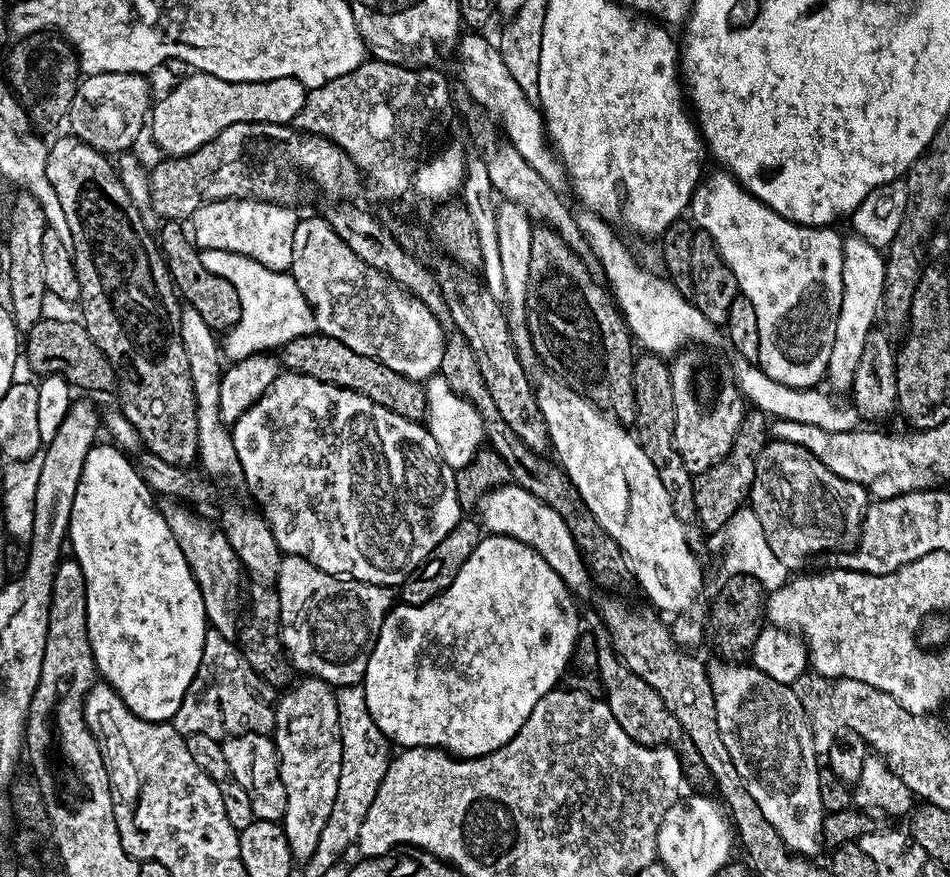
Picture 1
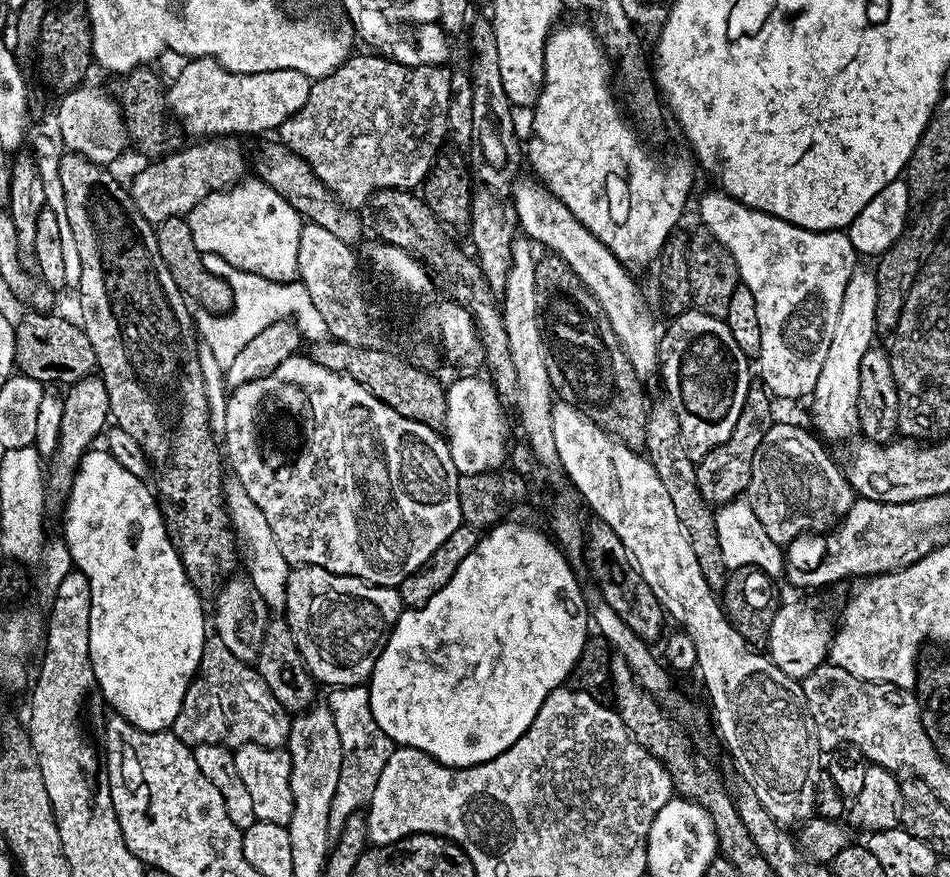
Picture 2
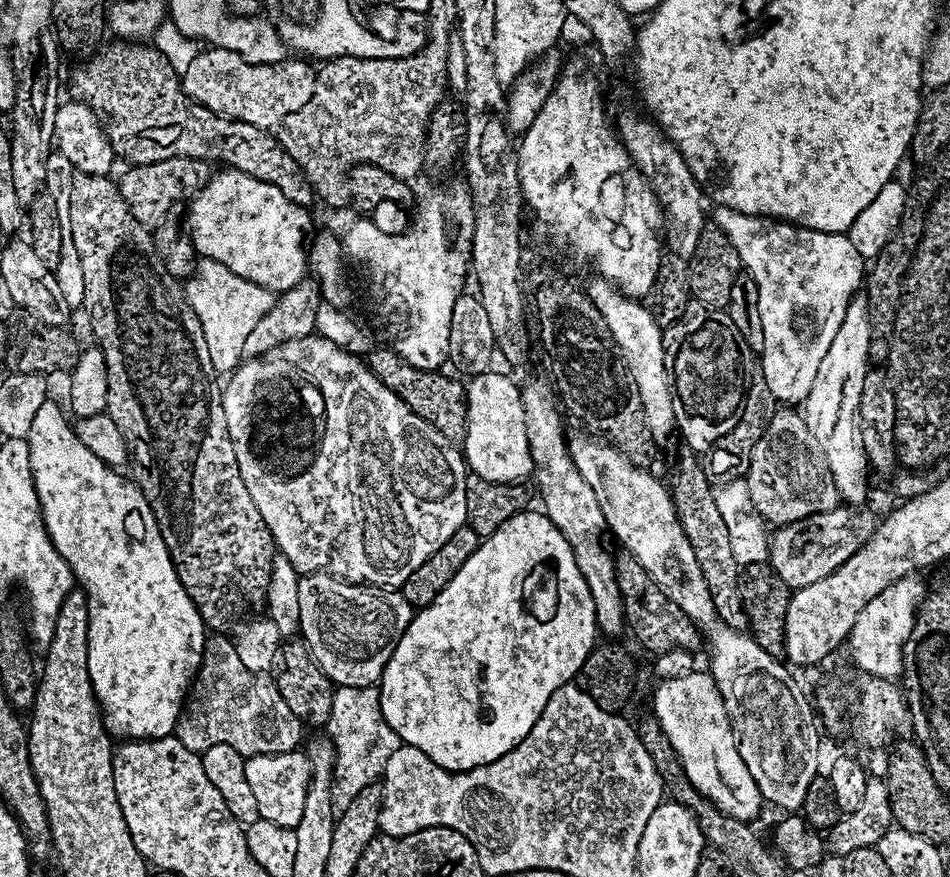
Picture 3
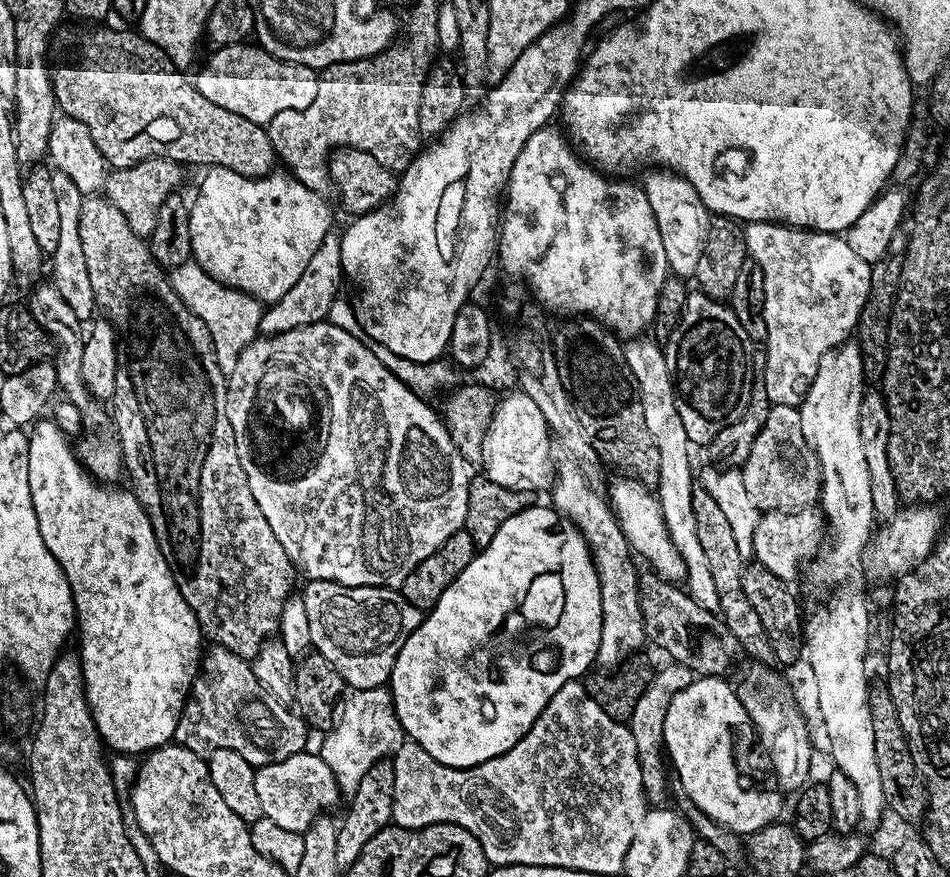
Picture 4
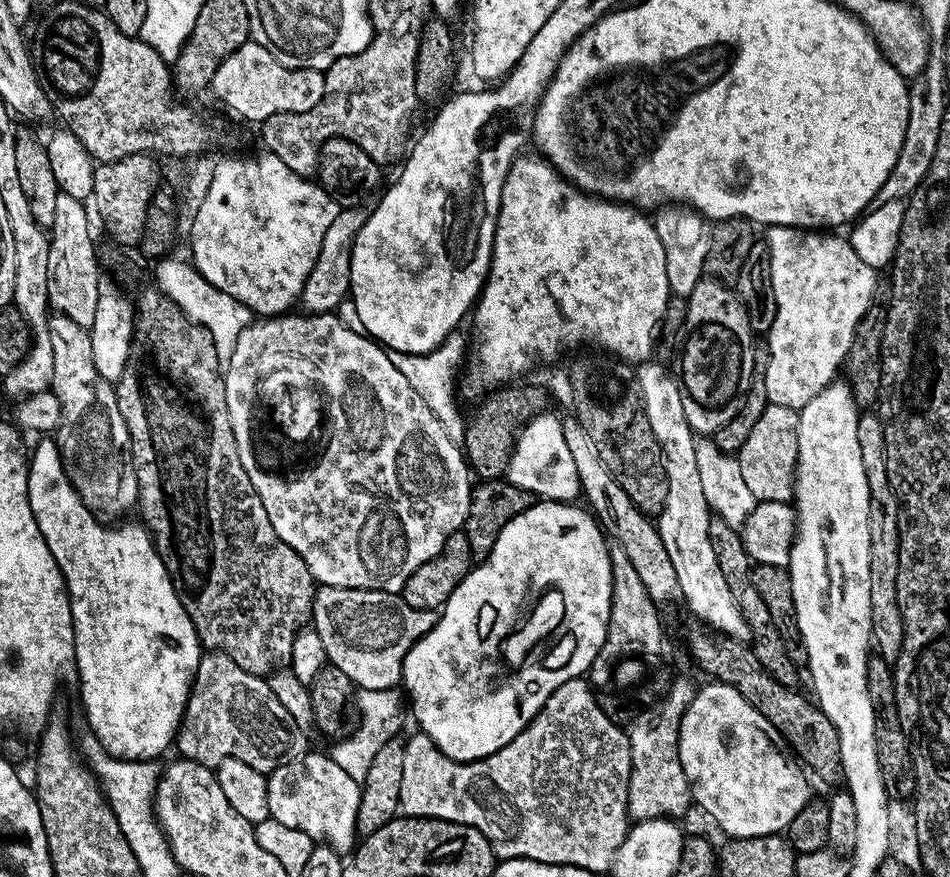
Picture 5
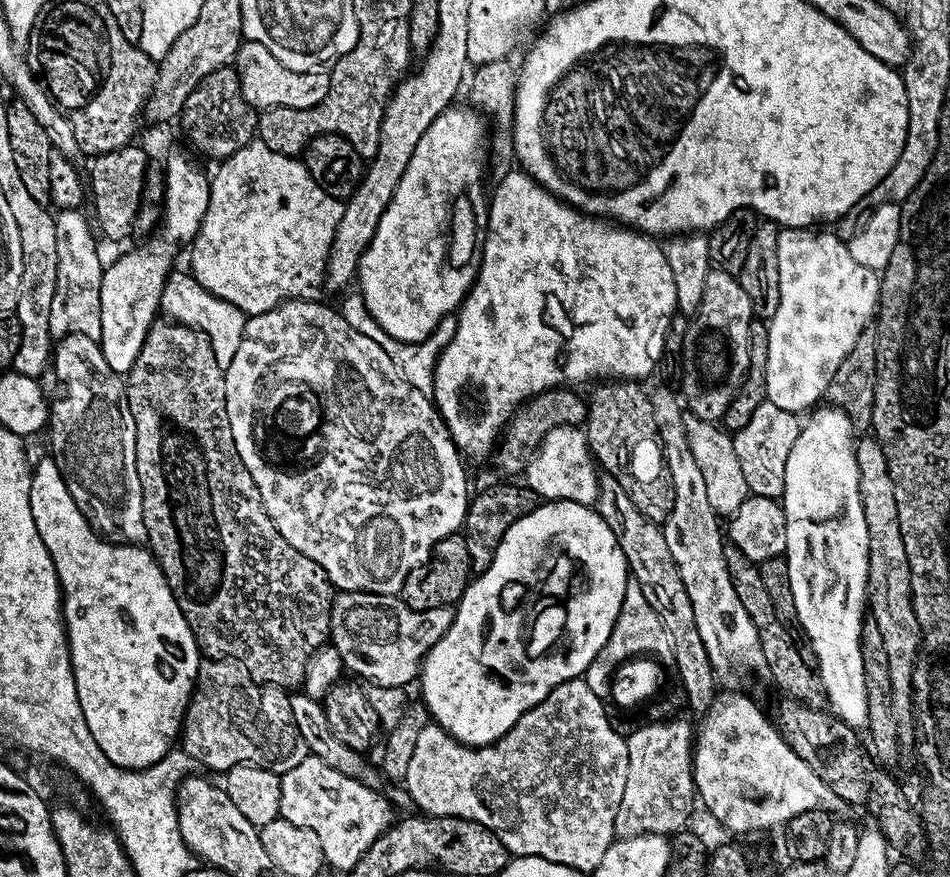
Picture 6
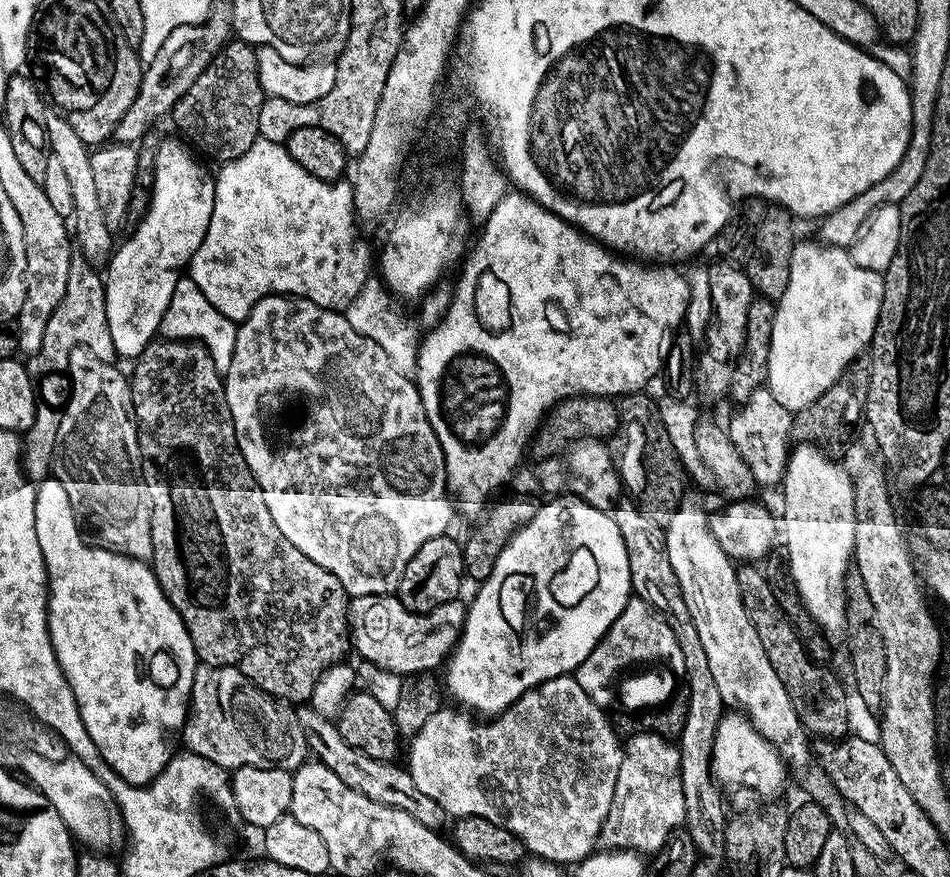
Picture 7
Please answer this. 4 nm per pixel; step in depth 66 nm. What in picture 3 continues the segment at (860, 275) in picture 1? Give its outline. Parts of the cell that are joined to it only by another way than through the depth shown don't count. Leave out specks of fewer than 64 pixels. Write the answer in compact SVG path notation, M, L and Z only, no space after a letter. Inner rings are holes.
M857 294L846 310L846 318L842 318L842 326L838 326L838 334L834 334L834 342L830 342L830 350L826 350L826 358L822 358L822 362L818 366L818 374L814 377L814 386L810 390L810 394L802 402L802 415L806 426L810 430L810 434L814 434L814 442L818 442L818 446L830 466L836 493L848 506L863 505L865 503L863 500L868 496L870 465L866 450L862 446L862 430L858 426L858 398L862 394L862 382L866 379L870 367L869 350L868 298L867 295Z

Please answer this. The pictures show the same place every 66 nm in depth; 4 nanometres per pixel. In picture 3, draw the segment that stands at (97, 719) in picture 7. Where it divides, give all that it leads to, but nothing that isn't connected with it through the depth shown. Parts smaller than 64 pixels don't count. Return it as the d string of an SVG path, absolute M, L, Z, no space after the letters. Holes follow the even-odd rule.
M48 398L42 402L26 437L30 446L30 470L34 478L36 493L40 499L44 529L48 531L50 542L54 542L58 554L62 554L62 558L70 566L75 583L88 595L88 669L96 701L100 704L104 727L113 737L124 736L120 738L128 740L157 740L163 736L173 735L176 731L176 720L180 717L180 709L184 707L188 695L190 681L200 668L200 654L206 639L206 625L198 614L190 594L186 594L186 590L174 570L174 560L170 558L170 554L166 550L166 542L162 542L158 522L154 518L142 490L127 475L121 474L117 469L102 461L97 454L92 453L78 440L65 409L63 407L60 409L53 400Z

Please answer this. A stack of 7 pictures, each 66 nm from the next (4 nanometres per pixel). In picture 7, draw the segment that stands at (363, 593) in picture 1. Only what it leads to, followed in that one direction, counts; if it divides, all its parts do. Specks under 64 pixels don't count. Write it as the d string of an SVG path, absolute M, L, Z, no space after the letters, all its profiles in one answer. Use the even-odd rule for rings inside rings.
M399 595L387 596L353 596L348 606L348 623L350 625L350 644L361 657L361 661L367 662L387 672L395 672L401 678L428 674L439 669L451 656L460 640L464 630L464 620L468 617L468 609L465 601L457 598L438 606L433 612L411 612L400 600Z

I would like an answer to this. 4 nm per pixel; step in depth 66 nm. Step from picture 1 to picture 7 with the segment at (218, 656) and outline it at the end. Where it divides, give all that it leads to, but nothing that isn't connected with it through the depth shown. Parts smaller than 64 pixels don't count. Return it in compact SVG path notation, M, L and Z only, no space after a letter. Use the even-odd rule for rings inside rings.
M197 663L192 699L188 710L188 719L184 721L182 740L185 740L187 751L198 754L214 762L225 770L235 770L247 764L271 766L295 770L305 763L309 755L308 743L304 731L296 720L295 711L285 706L269 692L263 692L246 674L236 668L227 668L217 664Z

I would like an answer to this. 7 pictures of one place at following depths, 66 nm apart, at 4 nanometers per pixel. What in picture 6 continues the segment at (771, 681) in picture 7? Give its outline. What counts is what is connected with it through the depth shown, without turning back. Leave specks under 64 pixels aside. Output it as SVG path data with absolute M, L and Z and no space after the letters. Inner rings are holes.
M660 388L651 393L651 412L654 418L657 437L661 443L665 469L674 486L674 506L663 523L666 546L674 557L685 583L686 592L694 609L695 626L706 647L713 673L726 686L732 686L738 678L735 664L742 664L762 673L767 671L765 658L754 622L743 609L738 594L734 591L733 580L726 569L724 558L724 536L720 534L719 517L710 506L707 486L700 470L683 424L684 408L679 397Z

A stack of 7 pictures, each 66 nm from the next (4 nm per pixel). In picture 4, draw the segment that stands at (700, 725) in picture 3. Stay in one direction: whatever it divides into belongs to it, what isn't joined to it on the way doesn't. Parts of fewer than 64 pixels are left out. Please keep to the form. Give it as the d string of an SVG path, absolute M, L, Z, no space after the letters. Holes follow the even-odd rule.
M701 676L699 678L693 678L690 686L683 688L672 699L668 707L668 713L666 714L666 722L664 723L664 747L666 749L667 759L670 761L671 771L674 773L674 776L674 771L676 771L676 776L680 779L680 785L678 785L679 791L685 792L698 810L702 810L704 814L708 815L714 822L721 824L722 827L726 827L737 834L751 834L762 830L767 824L773 823L779 817L776 815L780 812L780 800L770 789L763 788L754 777L748 776L747 766L740 764L739 758L736 757L736 732L742 731L744 727L747 729L750 721L746 710L740 705L740 699L736 696L735 687L731 683L728 685L726 681L727 679L724 676Z

